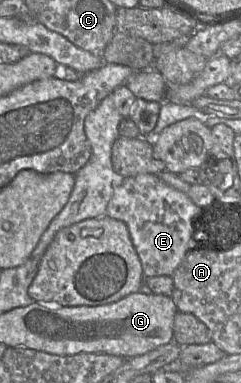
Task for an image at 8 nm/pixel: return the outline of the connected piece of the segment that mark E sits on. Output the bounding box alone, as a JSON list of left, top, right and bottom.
[105,173,202,278]

